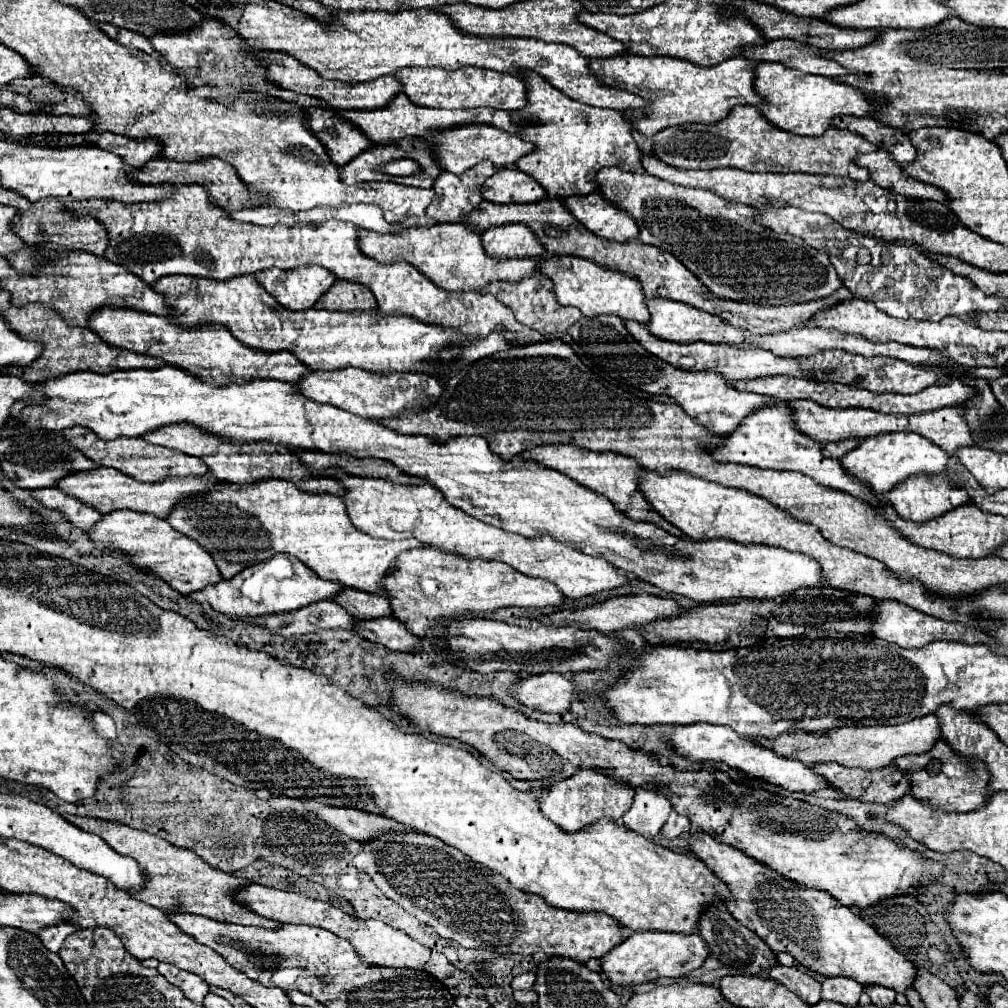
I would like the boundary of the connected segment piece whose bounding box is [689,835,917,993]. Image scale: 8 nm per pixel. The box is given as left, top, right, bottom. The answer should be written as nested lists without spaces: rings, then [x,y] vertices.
[[[691,835],[689,843],[691,843],[691,853],[699,857],[729,887],[733,899],[727,901],[727,911],[741,925],[757,933],[775,953],[789,953],[799,965],[823,977],[853,977],[861,985],[879,985],[879,987],[893,989],[897,993],[905,993],[907,989],[913,987],[917,979],[917,967],[911,961],[907,961],[903,953],[895,951],[871,925],[867,925],[863,919],[853,915],[849,907],[843,907],[829,893],[793,885],[793,881],[785,881],[785,877],[781,877],[779,873],[773,873],[769,867],[763,867],[759,861],[745,857],[741,851],[729,845],[721,845],[719,841],[713,841],[713,837],[709,835],[701,835],[701,837]]]

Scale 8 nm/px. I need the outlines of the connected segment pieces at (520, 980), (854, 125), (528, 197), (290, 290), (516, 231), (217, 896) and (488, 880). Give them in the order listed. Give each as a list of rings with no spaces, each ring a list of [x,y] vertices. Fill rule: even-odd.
[[[521,973],[517,977],[513,977],[511,981],[511,987],[517,991],[517,989],[531,989],[535,983],[535,973]]]
[[[853,115],[835,117],[831,125],[837,129],[847,129],[847,131],[853,131],[853,133],[865,137],[869,143],[887,151],[891,155],[891,159],[901,163],[901,165],[915,161],[917,153],[909,141],[907,133],[903,133],[899,129],[881,127],[871,117],[853,117]]]
[[[499,169],[481,185],[481,195],[491,203],[533,203],[547,197],[533,177],[517,169]]]
[[[307,265],[293,271],[267,269],[255,277],[261,287],[289,311],[311,309],[317,299],[335,283],[333,273],[319,265]]]
[[[501,225],[497,229],[489,229],[489,233],[481,235],[483,249],[493,259],[519,259],[519,257],[535,257],[539,259],[545,249],[537,245],[537,237],[525,229],[525,225]]]
[[[65,815],[65,819],[83,831],[99,835],[119,855],[133,857],[139,863],[141,873],[145,875],[145,889],[129,891],[129,895],[135,897],[137,901],[159,907],[163,911],[173,911],[173,909],[181,907],[183,913],[203,915],[213,921],[255,925],[255,927],[277,927],[279,925],[265,917],[257,917],[253,911],[249,911],[233,901],[233,891],[249,885],[249,881],[243,881],[239,877],[227,875],[223,871],[211,869],[211,865],[207,865],[195,853],[189,853],[187,849],[173,847],[171,843],[167,843],[165,839],[161,839],[157,835],[151,835],[145,831],[135,831],[121,823],[111,823],[111,821],[103,821],[103,819],[95,819],[95,817],[79,817],[79,815]]]
[[[389,833],[389,837],[381,837],[381,841],[363,843],[363,851],[353,859],[355,867],[369,873],[375,885],[405,911],[417,915],[419,921],[433,927],[441,937],[449,937],[463,947],[471,949],[489,949],[495,953],[519,953],[519,955],[535,955],[545,953],[549,957],[561,955],[569,957],[577,963],[587,963],[589,959],[603,957],[605,951],[613,949],[621,941],[625,941],[623,927],[605,913],[575,913],[557,909],[545,903],[543,897],[531,895],[511,887],[499,873],[485,869],[473,863],[459,849],[441,843],[437,837],[423,833],[409,833],[405,837]]]

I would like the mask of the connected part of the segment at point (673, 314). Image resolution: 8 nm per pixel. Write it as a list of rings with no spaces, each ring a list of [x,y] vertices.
[[[649,299],[647,309],[651,313],[649,323],[645,323],[647,331],[653,333],[659,339],[673,341],[673,343],[695,343],[695,341],[707,341],[707,343],[725,343],[725,345],[741,345],[745,341],[745,333],[741,329],[733,329],[733,325],[725,325],[719,317],[709,317],[709,313],[701,313],[699,309],[693,309],[691,305],[681,305],[677,301],[665,301],[665,299]]]

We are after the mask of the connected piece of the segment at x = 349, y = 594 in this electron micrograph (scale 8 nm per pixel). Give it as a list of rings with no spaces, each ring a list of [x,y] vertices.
[[[343,587],[337,597],[333,597],[337,605],[345,607],[349,613],[353,613],[355,619],[379,619],[391,615],[389,599],[383,595],[369,595],[359,589]]]

